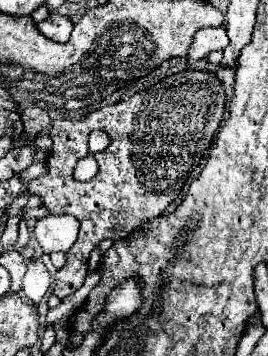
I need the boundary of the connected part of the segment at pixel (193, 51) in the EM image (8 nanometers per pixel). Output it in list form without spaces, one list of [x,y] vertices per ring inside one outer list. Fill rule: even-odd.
[[[223,26],[203,28],[195,34],[193,44],[189,46],[189,52],[187,52],[187,60],[199,60],[199,58],[205,58],[213,50],[223,50],[227,46],[227,42],[229,42],[229,38],[227,38],[227,32]]]

